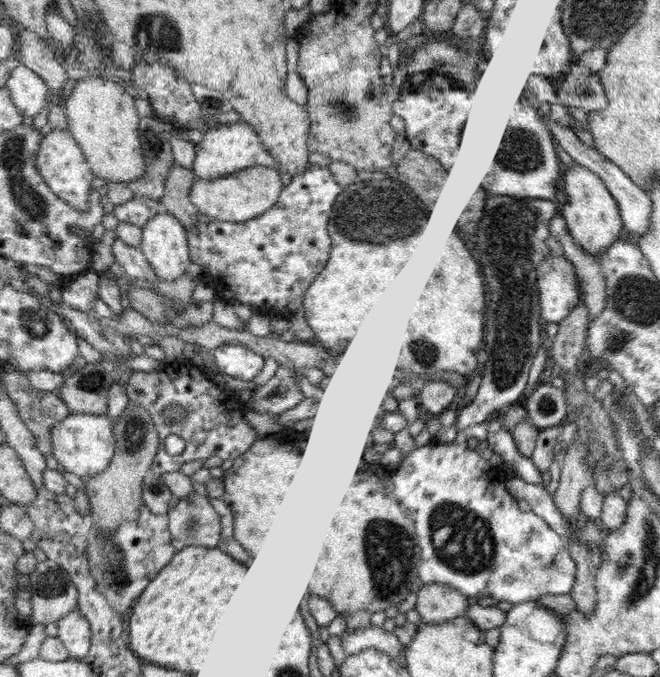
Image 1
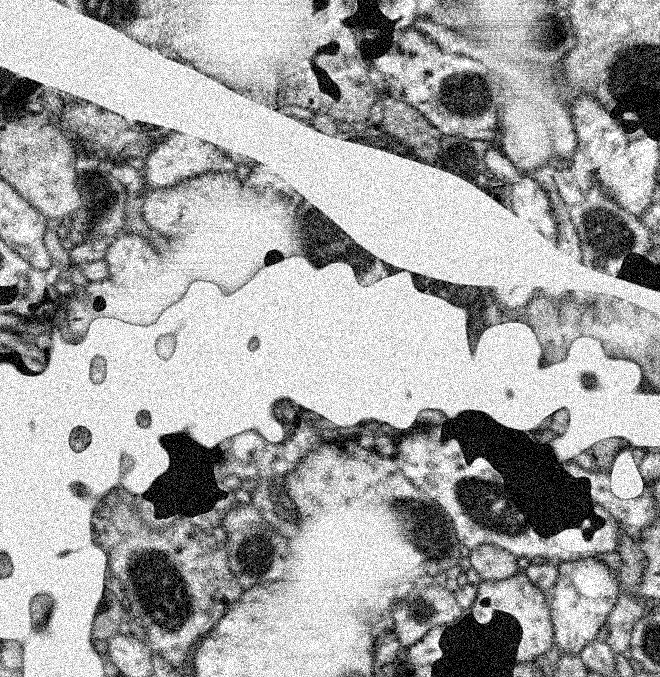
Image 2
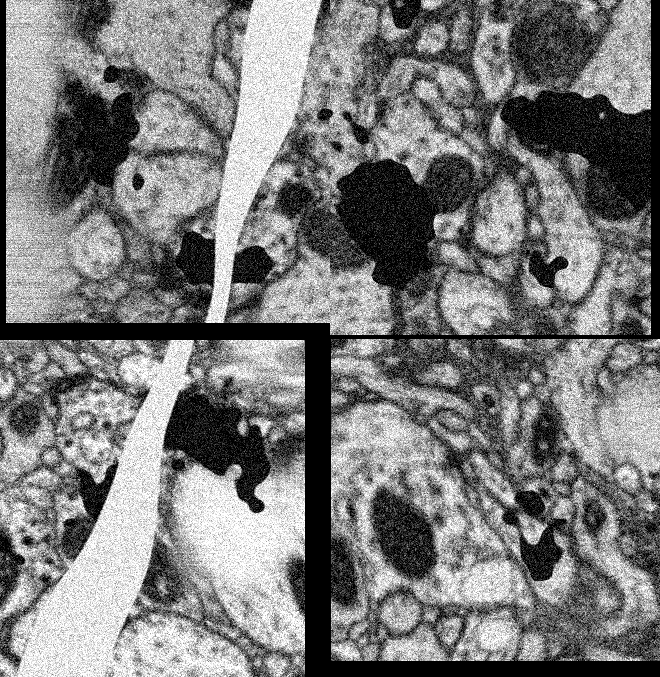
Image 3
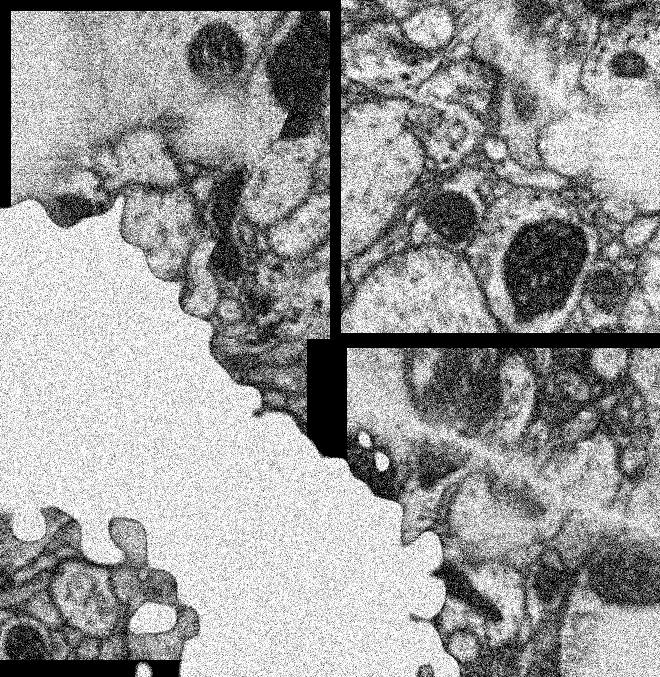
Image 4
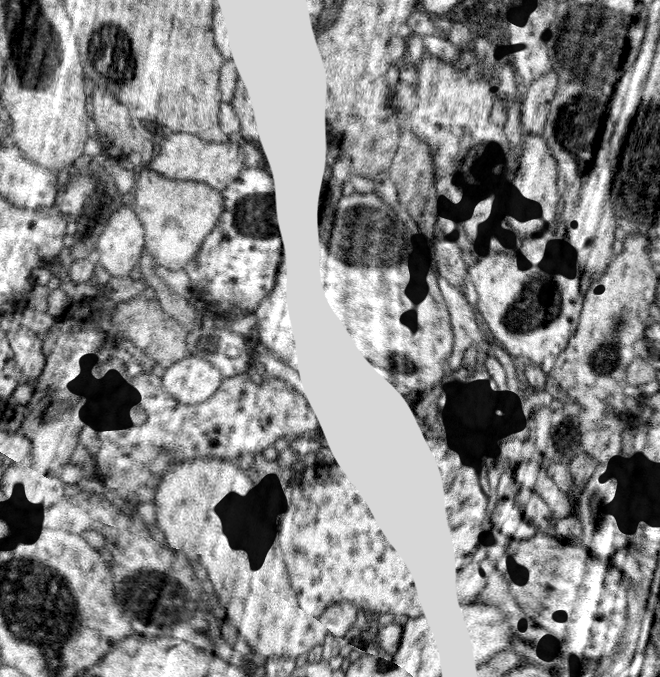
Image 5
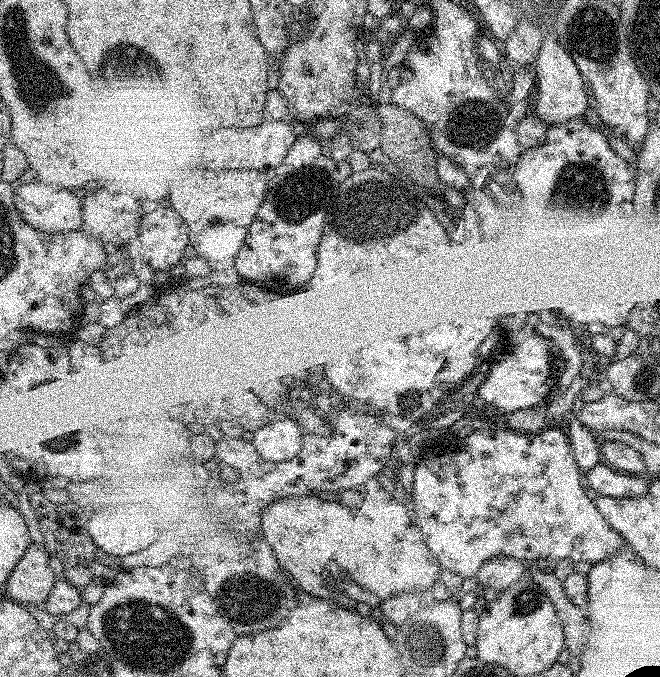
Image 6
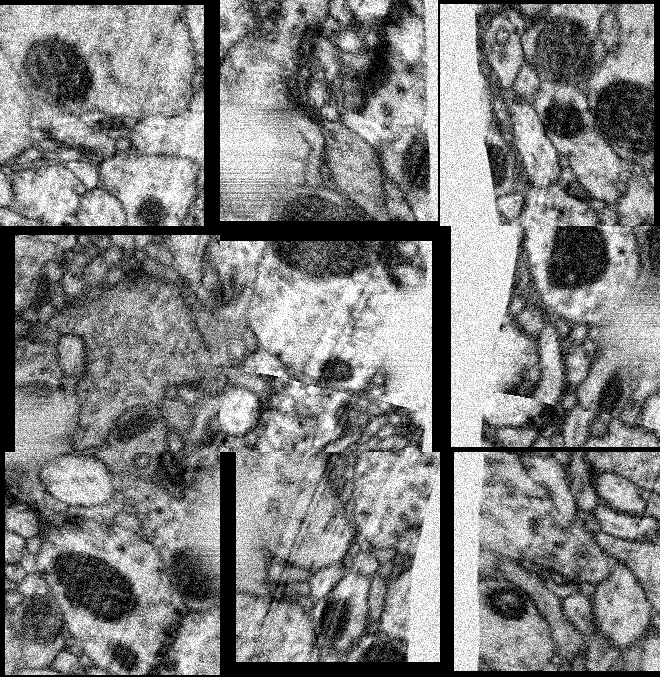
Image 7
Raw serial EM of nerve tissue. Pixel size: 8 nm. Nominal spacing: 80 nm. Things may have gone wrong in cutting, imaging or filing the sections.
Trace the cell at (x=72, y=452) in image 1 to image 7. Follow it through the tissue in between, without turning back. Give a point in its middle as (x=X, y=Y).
(x=76, y=480)

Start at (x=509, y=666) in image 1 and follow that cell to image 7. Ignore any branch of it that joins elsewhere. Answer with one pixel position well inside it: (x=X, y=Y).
(x=624, y=612)

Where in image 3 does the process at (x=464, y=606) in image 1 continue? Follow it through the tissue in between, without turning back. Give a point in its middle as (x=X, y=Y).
(x=402, y=614)

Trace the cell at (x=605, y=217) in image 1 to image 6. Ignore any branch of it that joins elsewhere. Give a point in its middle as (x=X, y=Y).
(x=562, y=99)

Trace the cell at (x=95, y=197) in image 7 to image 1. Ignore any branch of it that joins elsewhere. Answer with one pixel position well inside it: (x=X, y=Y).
(x=165, y=243)

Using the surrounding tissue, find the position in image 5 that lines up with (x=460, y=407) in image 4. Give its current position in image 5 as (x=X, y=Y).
(x=588, y=53)

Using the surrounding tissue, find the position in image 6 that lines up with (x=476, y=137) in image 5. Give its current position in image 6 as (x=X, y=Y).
(x=463, y=100)

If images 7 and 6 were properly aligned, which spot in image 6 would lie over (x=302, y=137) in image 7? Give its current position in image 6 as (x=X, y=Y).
(x=350, y=130)

